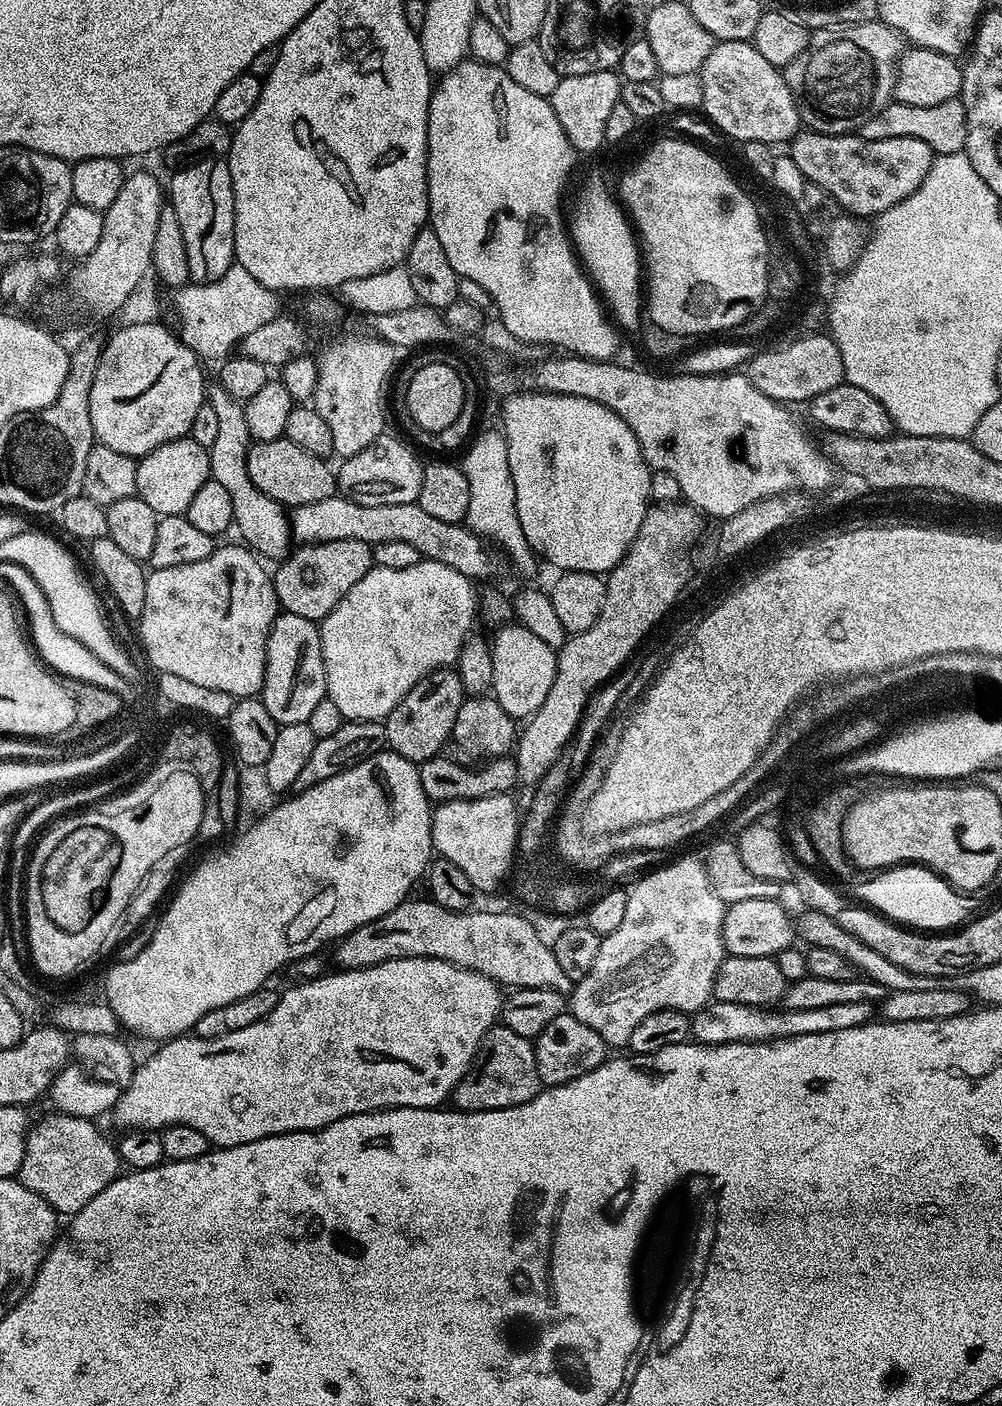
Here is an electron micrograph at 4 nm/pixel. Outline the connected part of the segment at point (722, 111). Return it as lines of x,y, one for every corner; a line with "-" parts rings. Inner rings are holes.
749,41
713,43
698,75
702,82
703,115
708,115
714,127
721,128
737,142
749,140
779,146
801,131
800,111
790,86
784,81
783,71
766,62

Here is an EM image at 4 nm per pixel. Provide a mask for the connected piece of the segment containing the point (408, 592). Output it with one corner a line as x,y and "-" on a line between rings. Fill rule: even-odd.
421,558
414,566
406,570
386,570
373,566
366,578
338,602
338,606
325,618
319,621
320,641
322,642
322,658
324,659
324,669
326,670
326,682
328,683
327,699
342,710
345,721
350,720
387,720
389,714
401,704
406,698
406,694
411,688
415,688
424,677
441,668
455,665
456,659
460,657
462,646
473,635
472,623
478,620
478,588
469,577
458,574
458,570
450,570
450,566
442,566
442,562
434,562

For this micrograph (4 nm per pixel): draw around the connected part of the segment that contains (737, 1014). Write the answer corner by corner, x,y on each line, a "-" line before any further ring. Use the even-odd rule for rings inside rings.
709,1002
691,1017
691,1039
698,1044
766,1044
769,1040
785,1040
802,1034
830,1034
850,1030
873,1019
874,1008
866,1002
837,1002
835,1006
818,1006
818,1010
790,1010
772,1012
771,1007
751,1008
745,1004

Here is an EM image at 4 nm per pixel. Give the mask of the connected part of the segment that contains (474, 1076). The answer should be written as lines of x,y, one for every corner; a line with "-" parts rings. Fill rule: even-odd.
493,1026
484,1035
475,1060
452,1091
450,1100
461,1112
502,1110
530,1102
541,1091
533,1041
522,1038
522,1034
514,1034
514,1030
509,1028

